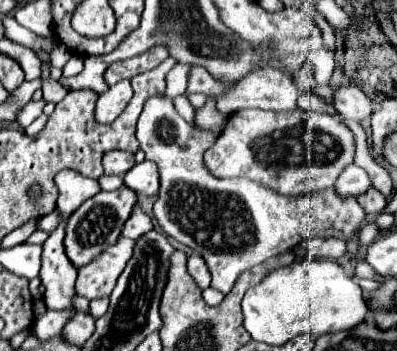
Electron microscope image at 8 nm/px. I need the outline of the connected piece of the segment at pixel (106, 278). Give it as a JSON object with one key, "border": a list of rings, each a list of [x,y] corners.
{"border":[[[120,237],[116,245],[104,249],[100,257],[80,267],[76,279],[76,293],[86,299],[108,297],[116,285],[116,279],[120,277],[120,271],[124,271],[128,259],[132,257],[132,249],[134,241],[128,237]]]}

